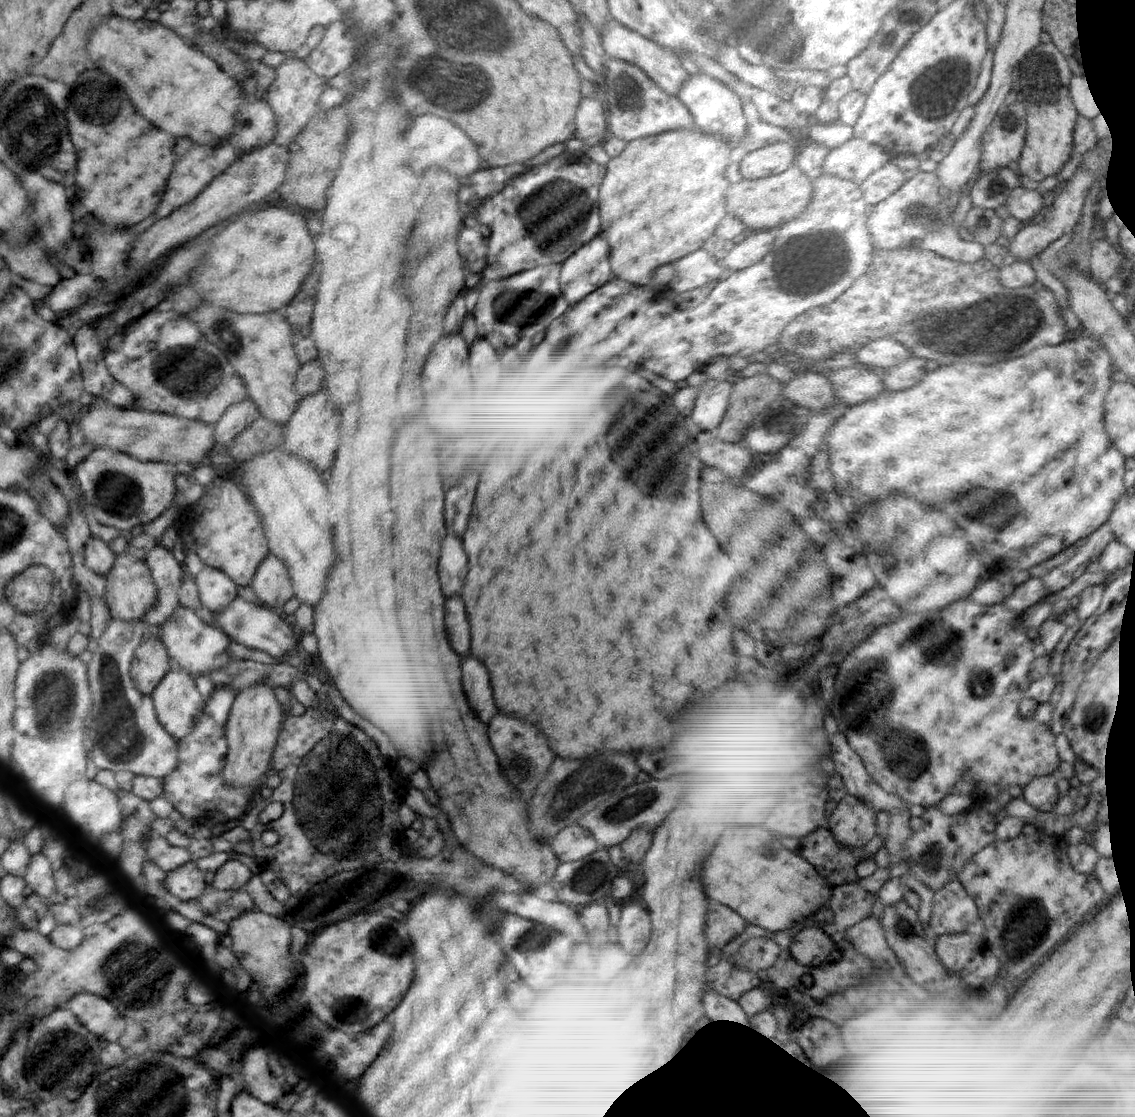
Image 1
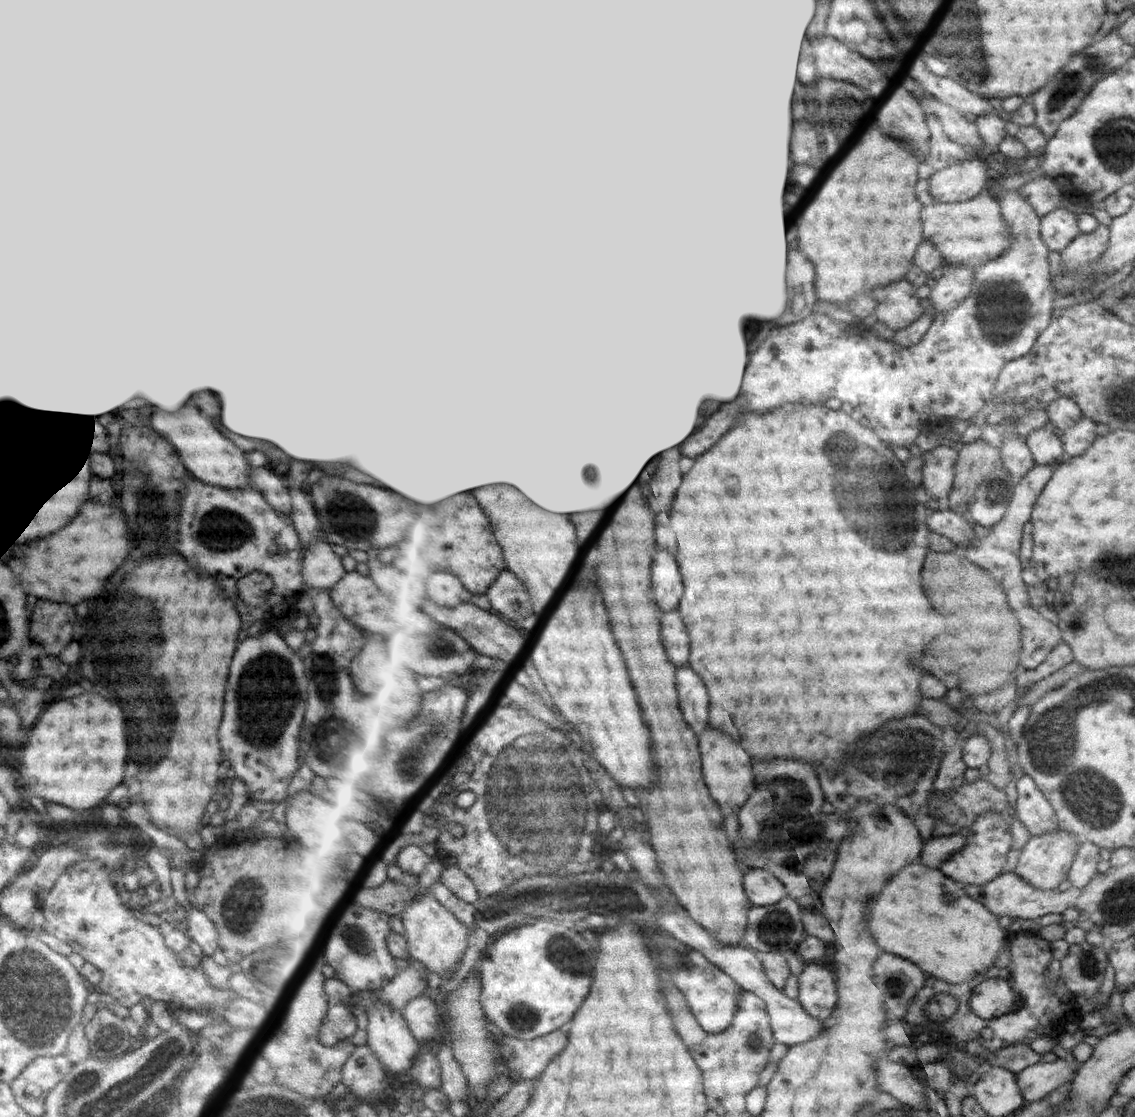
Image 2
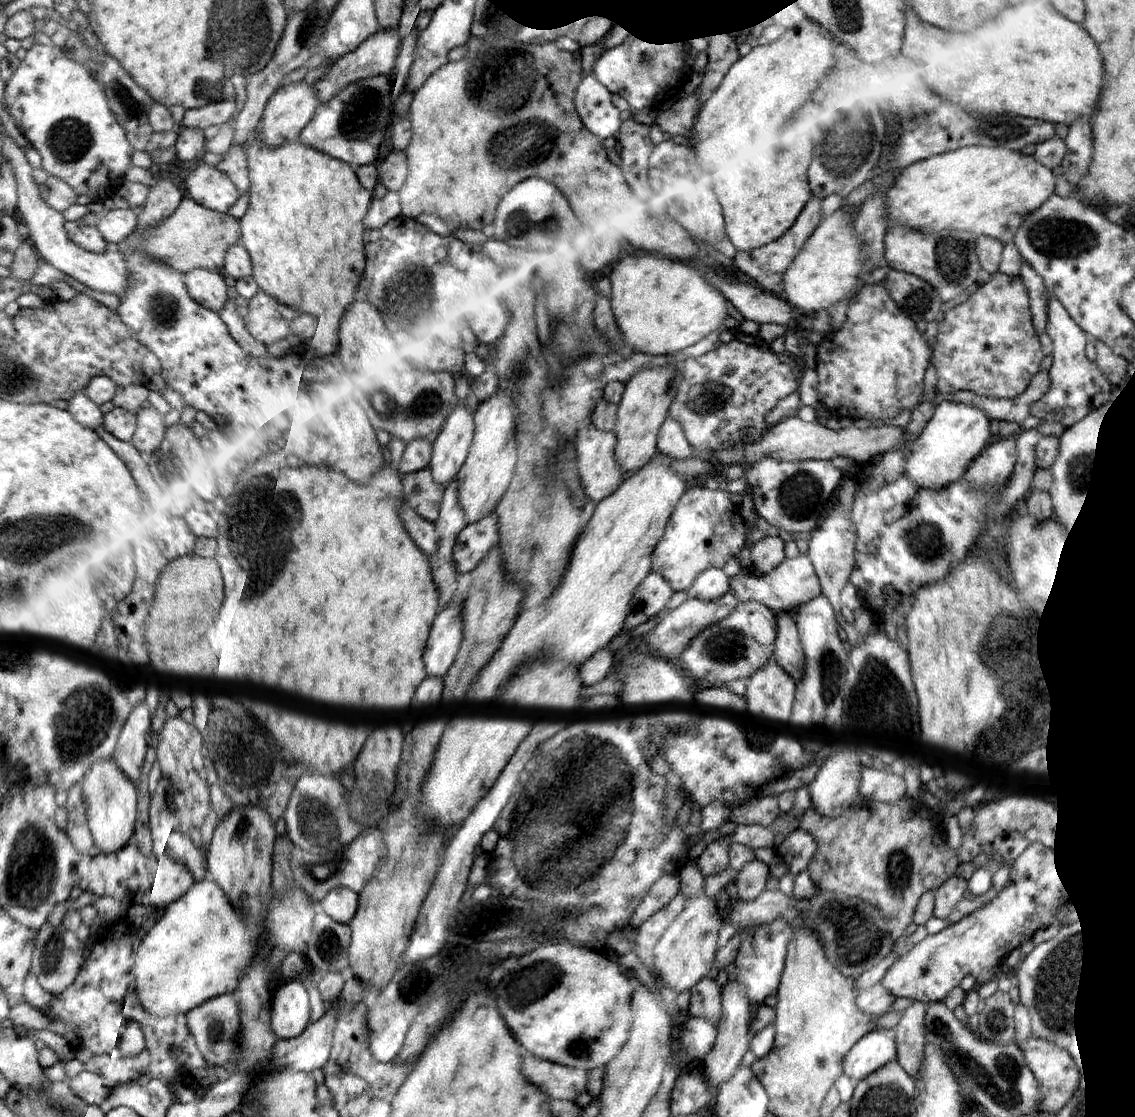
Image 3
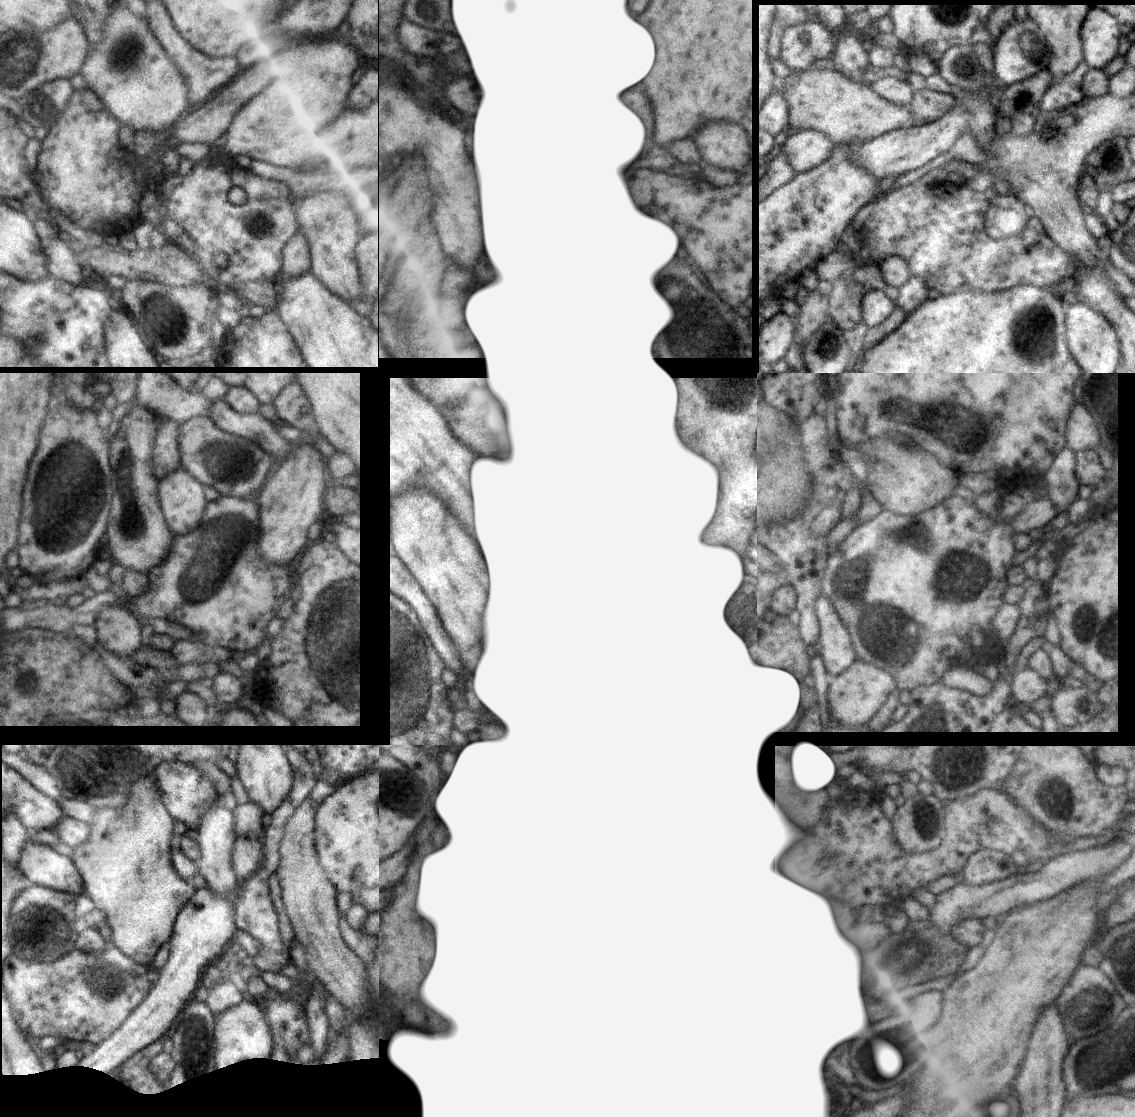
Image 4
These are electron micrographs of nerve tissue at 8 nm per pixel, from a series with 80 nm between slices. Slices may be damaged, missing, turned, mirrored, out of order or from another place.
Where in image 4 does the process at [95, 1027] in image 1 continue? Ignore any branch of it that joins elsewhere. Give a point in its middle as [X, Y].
[40, 865]

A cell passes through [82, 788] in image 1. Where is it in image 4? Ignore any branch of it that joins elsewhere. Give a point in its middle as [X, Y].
[118, 630]

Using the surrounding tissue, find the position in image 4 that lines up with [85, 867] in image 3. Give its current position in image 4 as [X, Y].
[908, 756]

